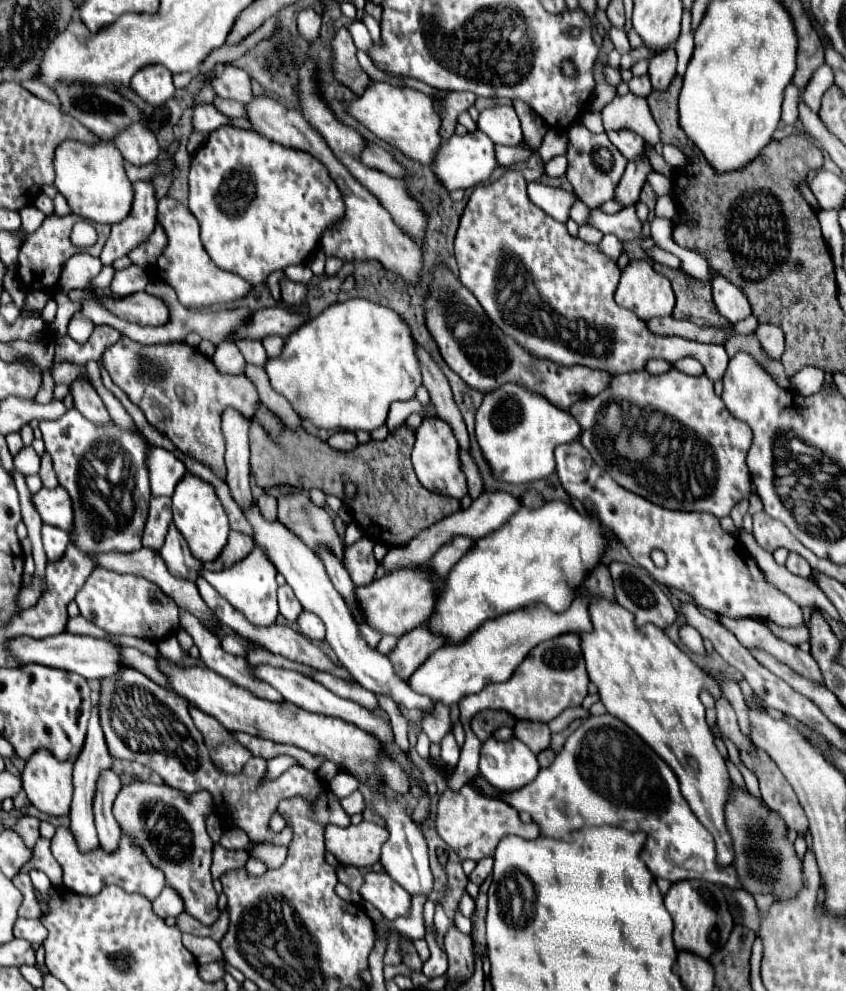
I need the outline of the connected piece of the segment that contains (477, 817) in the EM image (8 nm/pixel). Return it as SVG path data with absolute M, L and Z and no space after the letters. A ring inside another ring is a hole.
M464 785L460 791L446 789L440 795L434 813L434 825L442 841L450 849L454 849L460 859L492 857L498 841L508 833L516 833L528 839L536 839L540 835L540 827L534 821L522 823L520 813L514 807L500 799L486 799L484 795L476 793L470 785Z

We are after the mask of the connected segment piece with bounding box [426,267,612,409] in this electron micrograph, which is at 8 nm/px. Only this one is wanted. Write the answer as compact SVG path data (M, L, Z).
M436 267L434 271L434 283L430 285L430 297L426 299L426 325L436 339L444 361L470 387L482 393L494 391L508 381L526 383L540 395L546 395L546 399L550 399L550 403L554 403L556 407L568 409L584 397L606 391L612 381L612 375L600 369L584 365L562 367L526 355L526 351L522 351L522 347L518 347L514 339L504 335L498 327L494 327L494 323L490 323L474 295L466 291L466 287L462 287L462 283L446 267Z

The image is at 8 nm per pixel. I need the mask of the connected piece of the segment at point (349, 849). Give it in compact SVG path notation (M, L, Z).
M362 821L360 825L348 825L348 827L336 827L336 825L328 825L326 827L326 851L332 853L338 863L344 863L344 865L354 865L358 869L362 867L370 867L378 861L378 855L380 855L380 847L382 843L388 839L388 831L376 823L370 823L370 821Z

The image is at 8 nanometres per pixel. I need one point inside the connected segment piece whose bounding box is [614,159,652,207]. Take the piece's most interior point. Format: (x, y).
(627, 191)

